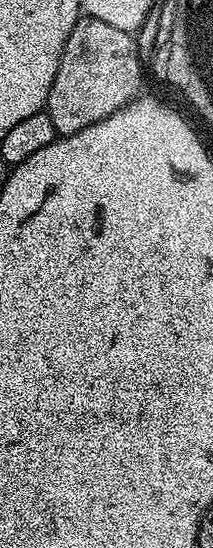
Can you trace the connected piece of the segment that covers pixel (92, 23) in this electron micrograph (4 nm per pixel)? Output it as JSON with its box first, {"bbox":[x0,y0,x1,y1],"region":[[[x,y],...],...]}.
{"bbox":[45,16,141,136],"region":[[[81,16],[66,39],[45,111],[58,135],[68,136],[104,120],[138,95],[141,62],[136,37],[95,17]]]}

